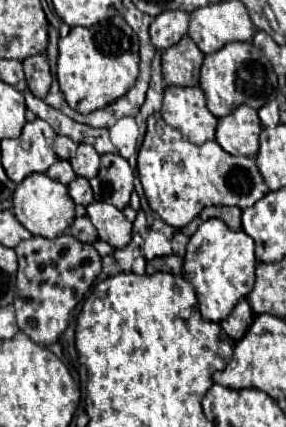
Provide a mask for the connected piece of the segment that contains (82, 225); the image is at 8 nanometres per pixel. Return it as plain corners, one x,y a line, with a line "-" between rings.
76,217
74,223
70,225
70,233
82,243
94,243
98,239
96,227
92,225
92,221
88,217

